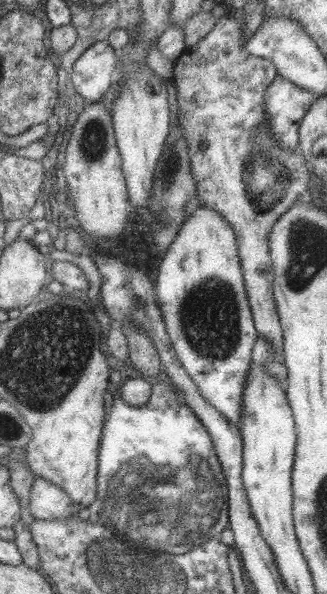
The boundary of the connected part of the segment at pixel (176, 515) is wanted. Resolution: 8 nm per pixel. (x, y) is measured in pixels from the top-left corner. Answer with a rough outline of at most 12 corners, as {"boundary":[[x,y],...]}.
{"boundary":[[167,377],[120,392],[96,516],[138,548],[219,538],[229,488]]}

